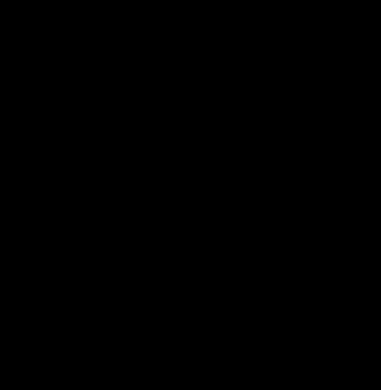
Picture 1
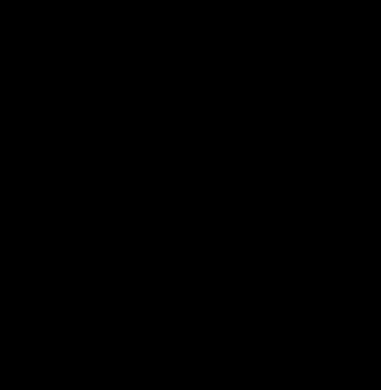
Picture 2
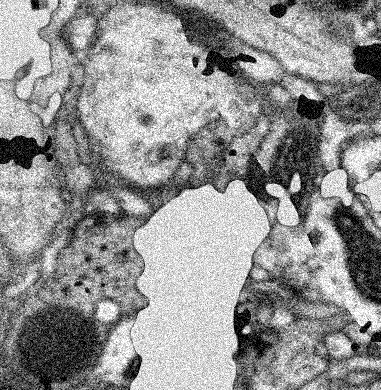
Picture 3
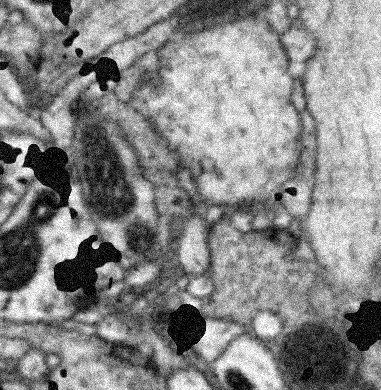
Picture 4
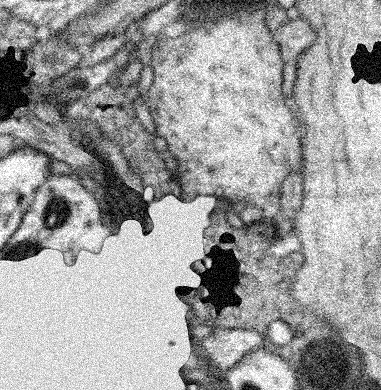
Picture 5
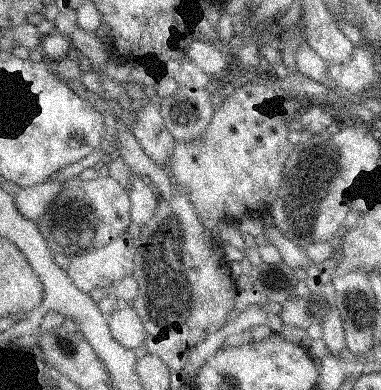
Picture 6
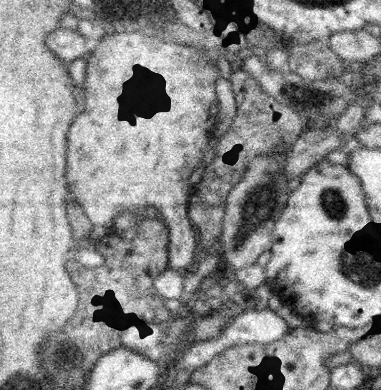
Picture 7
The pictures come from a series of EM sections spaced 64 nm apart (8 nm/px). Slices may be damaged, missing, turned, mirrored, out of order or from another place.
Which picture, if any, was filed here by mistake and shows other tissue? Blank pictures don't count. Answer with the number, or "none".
6

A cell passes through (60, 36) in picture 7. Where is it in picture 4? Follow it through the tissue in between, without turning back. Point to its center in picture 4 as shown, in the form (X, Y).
(300, 45)

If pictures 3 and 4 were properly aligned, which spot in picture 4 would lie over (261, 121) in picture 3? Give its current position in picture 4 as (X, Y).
(127, 108)

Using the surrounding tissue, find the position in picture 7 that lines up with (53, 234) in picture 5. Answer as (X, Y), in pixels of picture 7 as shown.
(338, 226)

